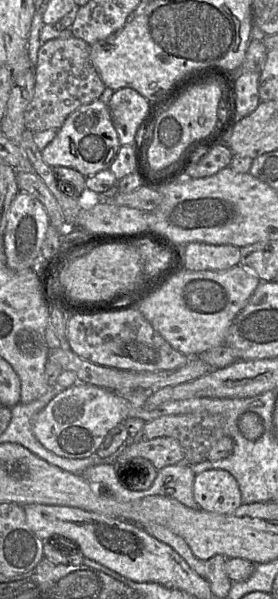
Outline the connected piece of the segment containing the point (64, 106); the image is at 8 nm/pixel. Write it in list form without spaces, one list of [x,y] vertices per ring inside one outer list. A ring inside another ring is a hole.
[[[74,36],[51,39],[40,46],[35,66],[34,95],[24,114],[26,129],[34,133],[58,130],[76,109],[99,99],[106,86],[91,60],[91,47]]]

